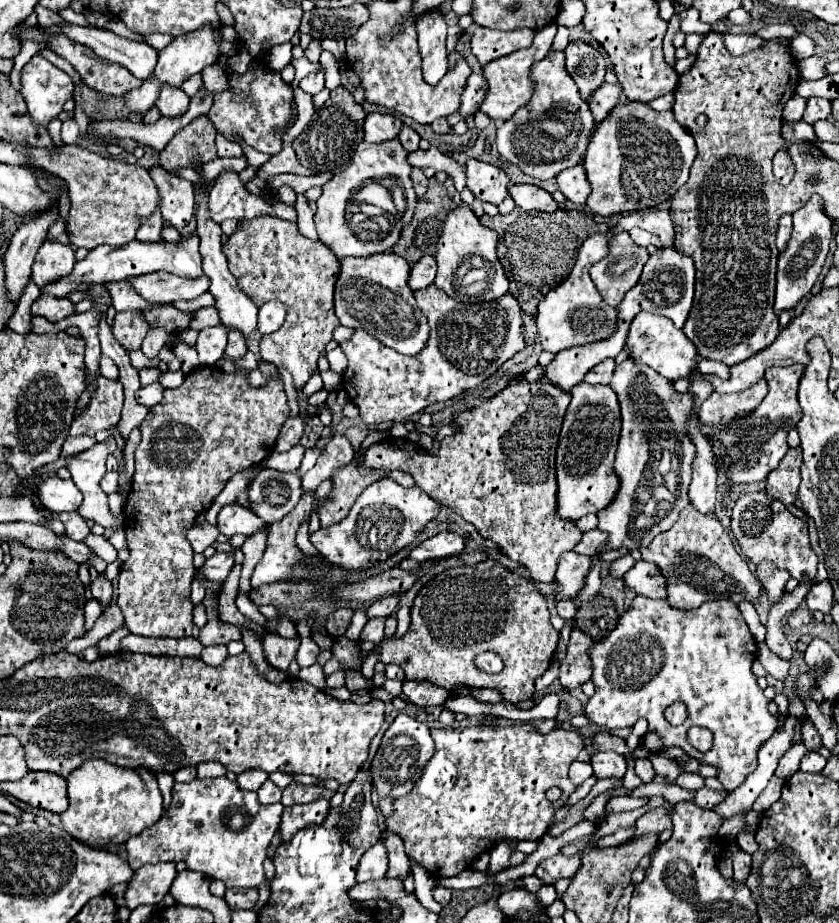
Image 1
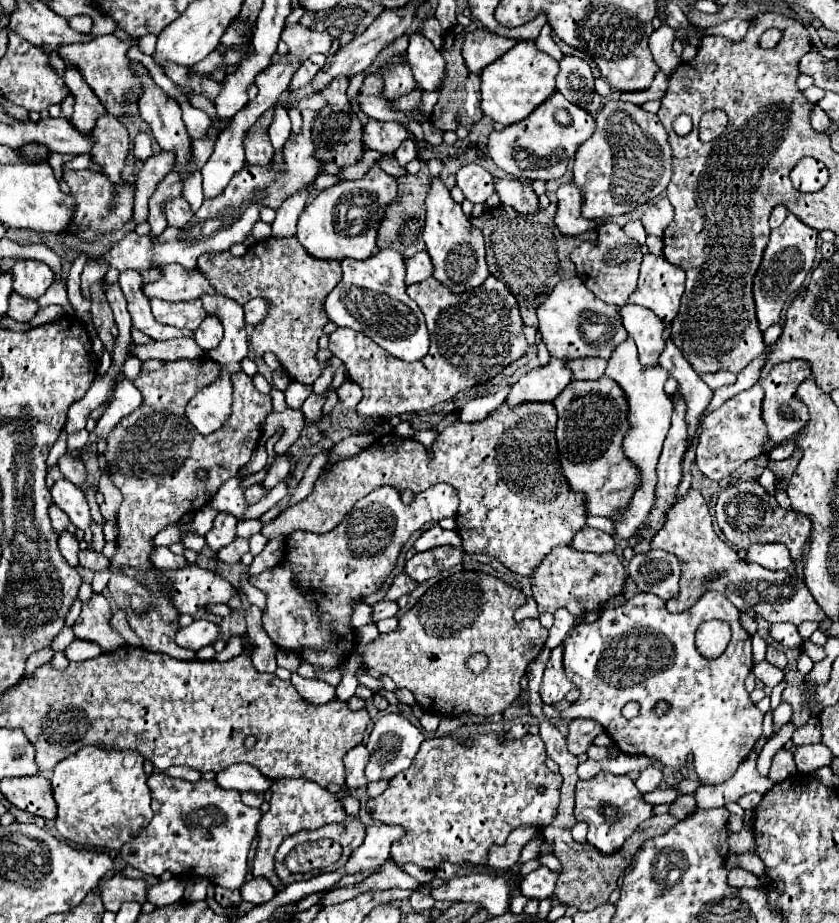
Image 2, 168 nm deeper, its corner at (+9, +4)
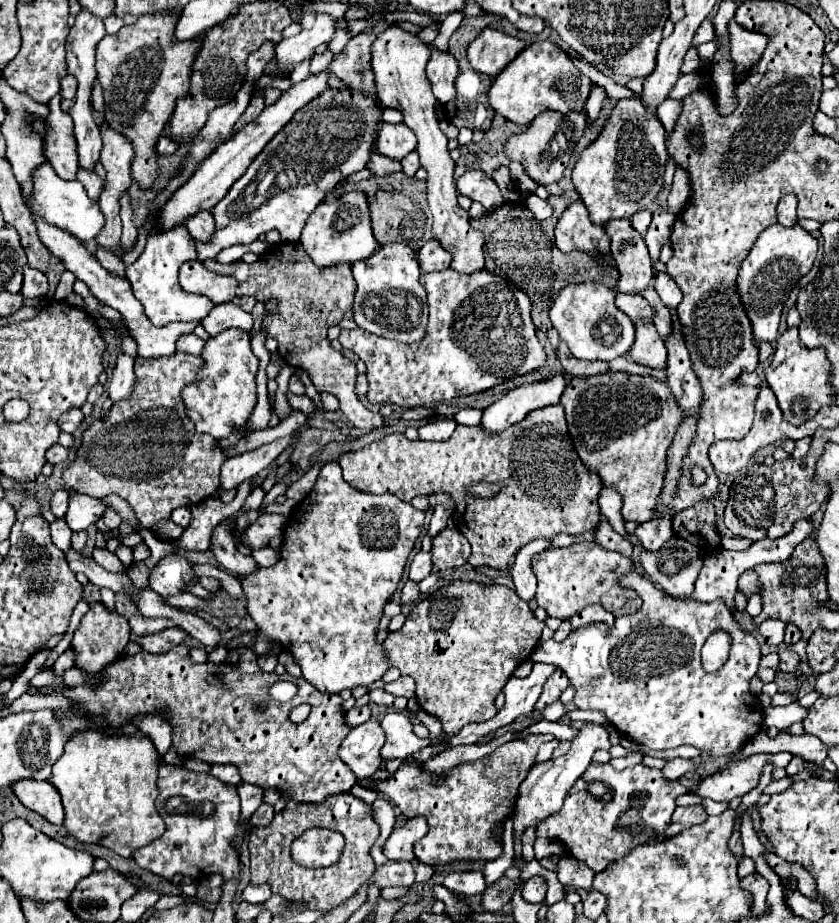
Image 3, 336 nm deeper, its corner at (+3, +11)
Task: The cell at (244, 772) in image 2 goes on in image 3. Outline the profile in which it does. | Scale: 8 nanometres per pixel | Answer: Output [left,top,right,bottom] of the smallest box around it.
[211,764,241,786]

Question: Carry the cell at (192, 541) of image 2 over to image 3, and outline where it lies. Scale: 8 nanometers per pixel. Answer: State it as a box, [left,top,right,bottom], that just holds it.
[171,508,191,528]

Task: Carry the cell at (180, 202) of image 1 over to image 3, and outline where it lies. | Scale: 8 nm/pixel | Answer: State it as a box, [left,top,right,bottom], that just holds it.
[185,212,215,242]

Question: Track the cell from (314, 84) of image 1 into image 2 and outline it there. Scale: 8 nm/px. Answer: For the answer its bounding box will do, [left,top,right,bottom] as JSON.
[289,59,319,91]

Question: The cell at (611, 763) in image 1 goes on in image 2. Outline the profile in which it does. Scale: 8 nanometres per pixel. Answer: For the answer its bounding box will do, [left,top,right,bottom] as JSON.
[575,771,651,853]

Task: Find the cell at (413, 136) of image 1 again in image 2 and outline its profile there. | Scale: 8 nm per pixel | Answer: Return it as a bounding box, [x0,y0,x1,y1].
[395,139,417,167]

